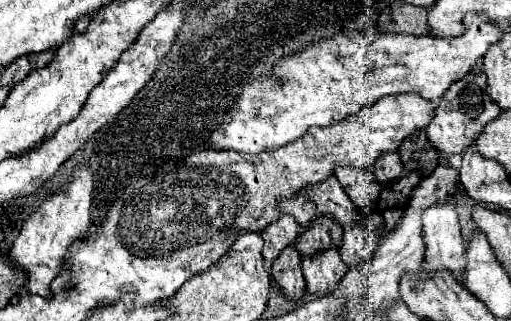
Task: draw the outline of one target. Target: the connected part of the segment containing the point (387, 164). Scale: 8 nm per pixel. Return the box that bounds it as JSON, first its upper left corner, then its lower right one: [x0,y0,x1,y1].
[374,153,404,183]

